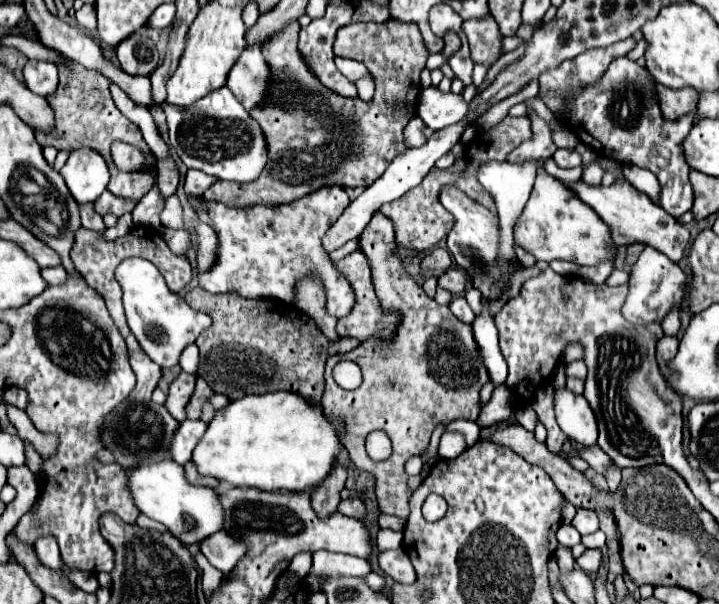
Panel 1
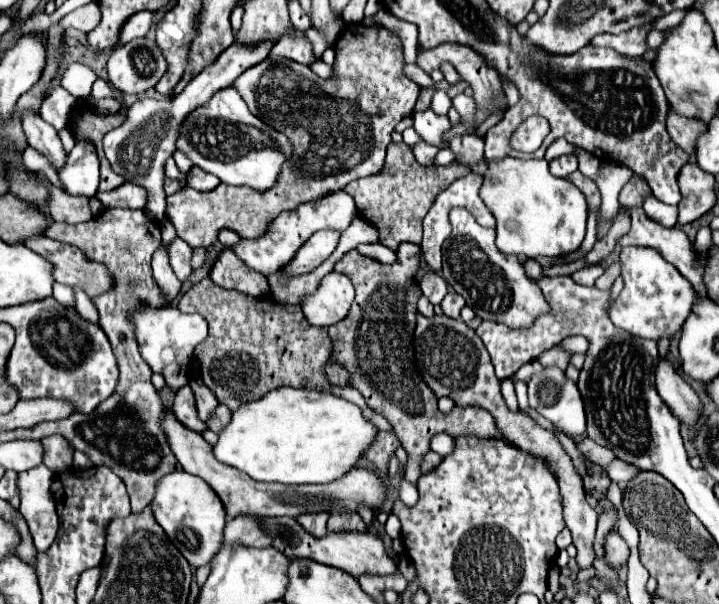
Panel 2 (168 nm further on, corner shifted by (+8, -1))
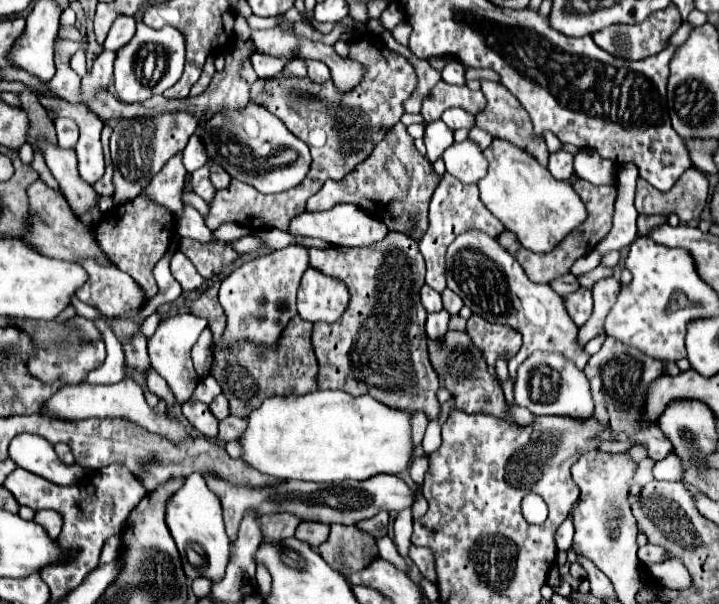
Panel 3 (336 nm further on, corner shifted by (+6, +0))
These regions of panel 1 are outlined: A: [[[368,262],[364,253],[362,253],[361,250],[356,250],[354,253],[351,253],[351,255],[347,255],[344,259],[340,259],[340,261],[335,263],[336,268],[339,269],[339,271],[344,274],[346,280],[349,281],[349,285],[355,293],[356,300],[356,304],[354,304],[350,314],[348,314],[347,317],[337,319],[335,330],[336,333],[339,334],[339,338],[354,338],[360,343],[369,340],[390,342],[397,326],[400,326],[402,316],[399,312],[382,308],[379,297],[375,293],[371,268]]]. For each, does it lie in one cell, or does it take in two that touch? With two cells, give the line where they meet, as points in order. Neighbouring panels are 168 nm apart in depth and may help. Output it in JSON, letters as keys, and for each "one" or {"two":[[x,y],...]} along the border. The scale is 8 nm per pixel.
{"A":"one"}

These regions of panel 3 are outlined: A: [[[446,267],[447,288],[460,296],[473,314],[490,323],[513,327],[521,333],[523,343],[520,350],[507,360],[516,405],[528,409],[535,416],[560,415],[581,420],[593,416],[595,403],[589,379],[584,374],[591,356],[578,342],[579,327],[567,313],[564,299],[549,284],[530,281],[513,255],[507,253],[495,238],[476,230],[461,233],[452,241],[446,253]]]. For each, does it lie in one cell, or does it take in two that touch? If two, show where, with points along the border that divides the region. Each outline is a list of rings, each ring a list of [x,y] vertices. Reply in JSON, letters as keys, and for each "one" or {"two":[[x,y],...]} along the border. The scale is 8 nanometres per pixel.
{"A":{"two":[[583,370],[561,352],[539,349],[532,352],[517,367],[514,373],[514,380]]}}

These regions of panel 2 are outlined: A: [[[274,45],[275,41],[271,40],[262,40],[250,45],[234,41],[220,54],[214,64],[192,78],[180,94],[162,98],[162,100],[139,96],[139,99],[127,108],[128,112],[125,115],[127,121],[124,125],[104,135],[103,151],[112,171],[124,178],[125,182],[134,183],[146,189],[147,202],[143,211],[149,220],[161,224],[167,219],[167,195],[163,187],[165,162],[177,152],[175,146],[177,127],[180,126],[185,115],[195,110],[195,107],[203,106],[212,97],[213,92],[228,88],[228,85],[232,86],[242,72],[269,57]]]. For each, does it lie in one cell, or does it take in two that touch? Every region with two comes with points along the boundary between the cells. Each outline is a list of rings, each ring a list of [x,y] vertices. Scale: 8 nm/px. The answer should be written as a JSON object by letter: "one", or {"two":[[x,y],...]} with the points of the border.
{"A":"one"}

